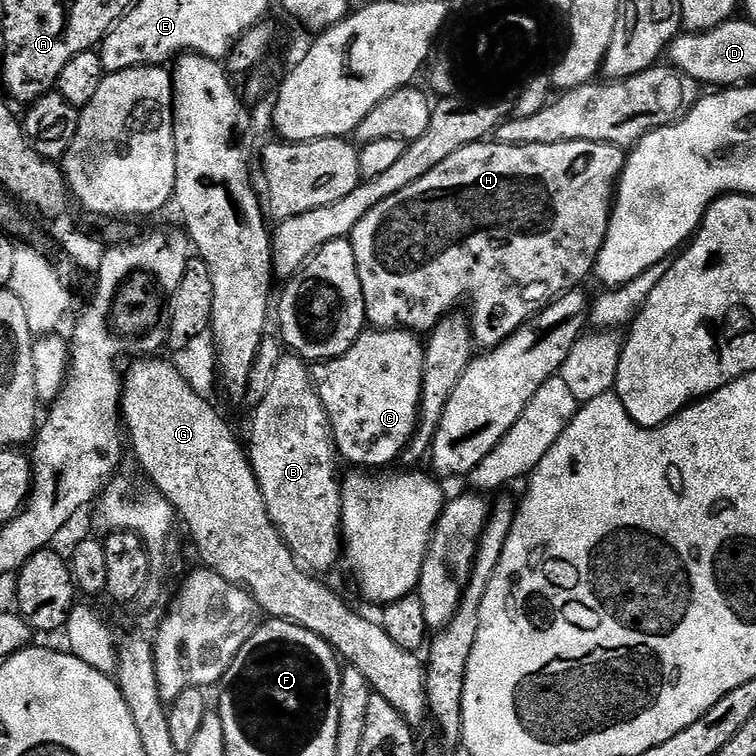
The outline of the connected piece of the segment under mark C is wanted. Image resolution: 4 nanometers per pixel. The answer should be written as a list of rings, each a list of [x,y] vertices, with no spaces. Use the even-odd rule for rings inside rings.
[[[369,327],[361,332],[359,338],[342,354],[333,360],[316,362],[311,365],[312,383],[316,386],[316,393],[322,398],[322,406],[328,415],[328,421],[332,423],[332,439],[336,441],[336,451],[339,459],[348,464],[353,464],[356,470],[384,470],[387,464],[399,461],[404,455],[404,448],[412,440],[416,432],[416,421],[420,418],[420,387],[422,386],[422,370],[424,369],[424,344],[417,333],[402,328],[377,328]]]

